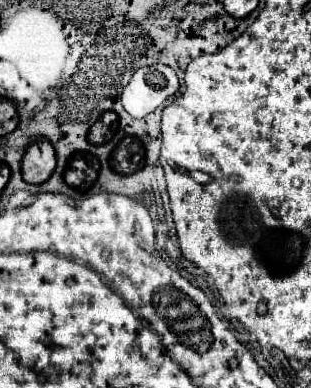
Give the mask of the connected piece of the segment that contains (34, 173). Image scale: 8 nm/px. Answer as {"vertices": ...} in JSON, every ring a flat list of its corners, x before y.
{"vertices":[[36,141,28,147,24,159,22,159,22,177,26,183,40,185,50,177,56,169,56,153,50,141]]}

